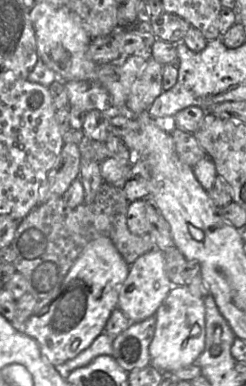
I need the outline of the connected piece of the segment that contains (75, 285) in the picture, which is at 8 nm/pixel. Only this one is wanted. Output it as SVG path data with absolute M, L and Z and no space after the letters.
M110 238L94 239L82 251L58 290L38 301L23 332L37 341L42 354L55 367L73 359L105 331L112 311L118 308L119 292L129 269L130 265Z

